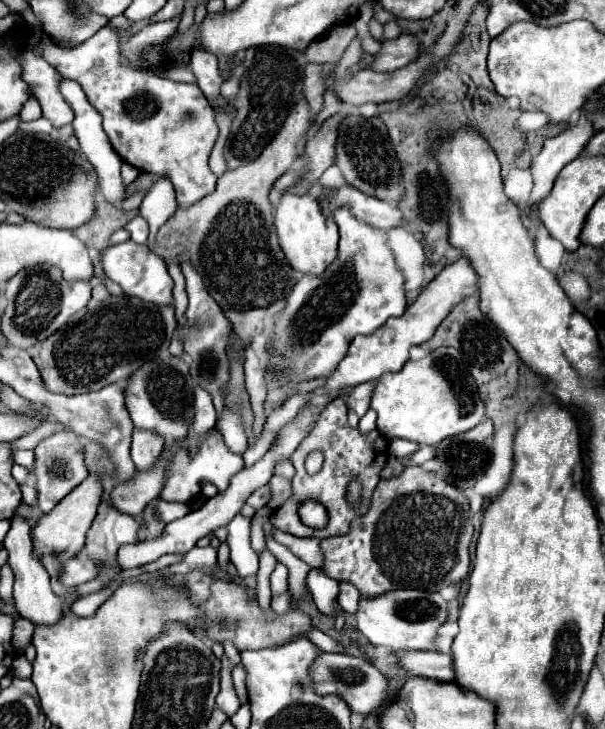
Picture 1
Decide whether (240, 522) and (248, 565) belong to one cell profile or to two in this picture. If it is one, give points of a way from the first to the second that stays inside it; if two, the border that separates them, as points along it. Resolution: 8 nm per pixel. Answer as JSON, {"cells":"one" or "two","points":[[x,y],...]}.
{"cells":"one","points":[[239,544]]}

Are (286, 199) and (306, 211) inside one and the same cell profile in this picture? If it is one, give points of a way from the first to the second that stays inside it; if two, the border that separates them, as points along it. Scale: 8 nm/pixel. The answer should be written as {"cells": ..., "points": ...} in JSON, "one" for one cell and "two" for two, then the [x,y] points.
{"cells":"one","points":[[292,213]]}

